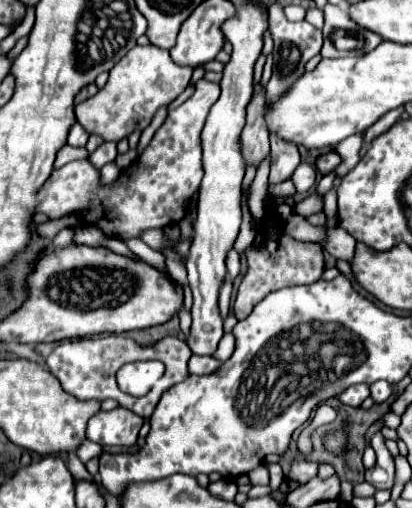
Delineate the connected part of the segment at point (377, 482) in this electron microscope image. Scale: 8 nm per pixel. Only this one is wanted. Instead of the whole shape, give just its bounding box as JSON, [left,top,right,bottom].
[366,433,396,489]

